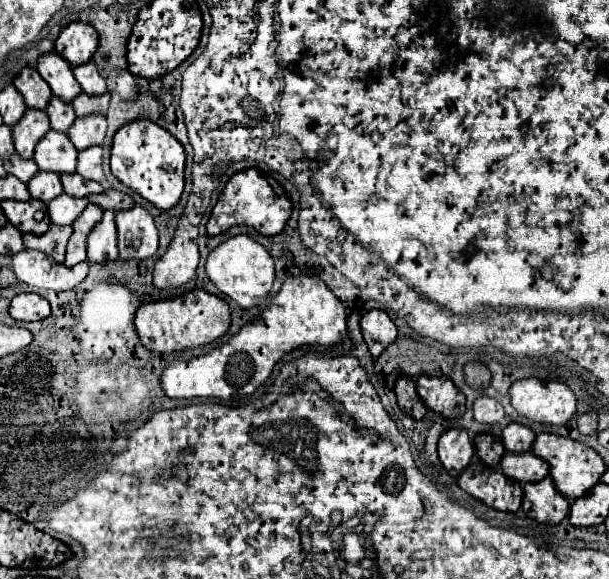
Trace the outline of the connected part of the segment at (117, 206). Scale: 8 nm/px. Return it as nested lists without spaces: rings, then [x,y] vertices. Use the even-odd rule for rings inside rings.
[[[105,191],[101,195],[91,195],[87,199],[91,203],[95,203],[95,205],[99,205],[103,211],[115,211],[115,213],[119,213],[123,209],[133,209],[135,207],[133,199],[129,195],[119,193],[119,191]]]

